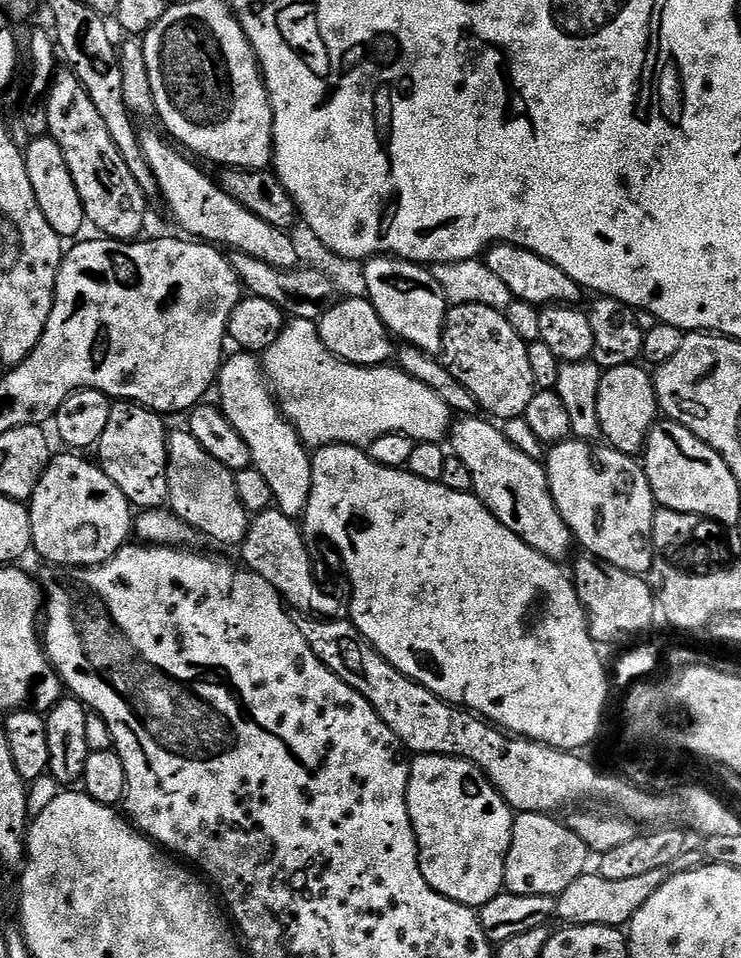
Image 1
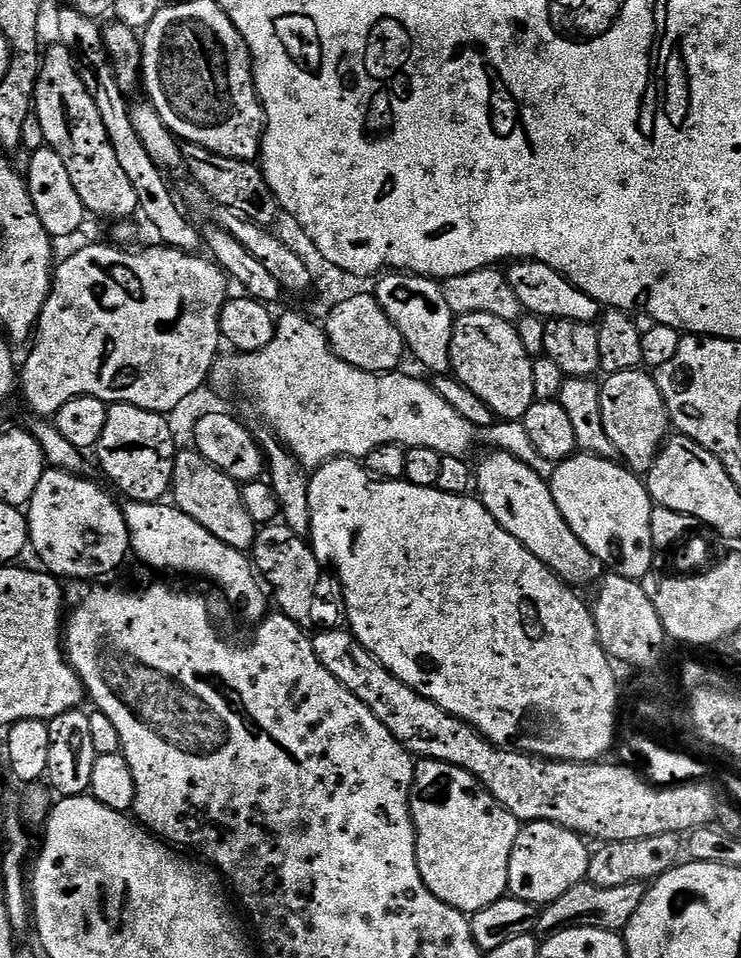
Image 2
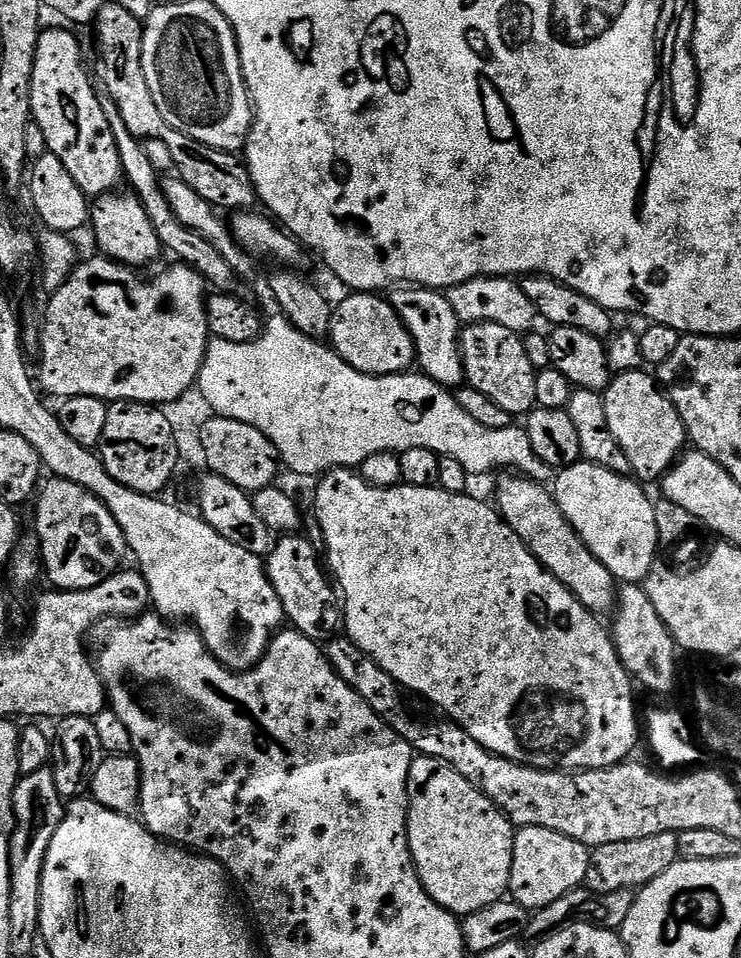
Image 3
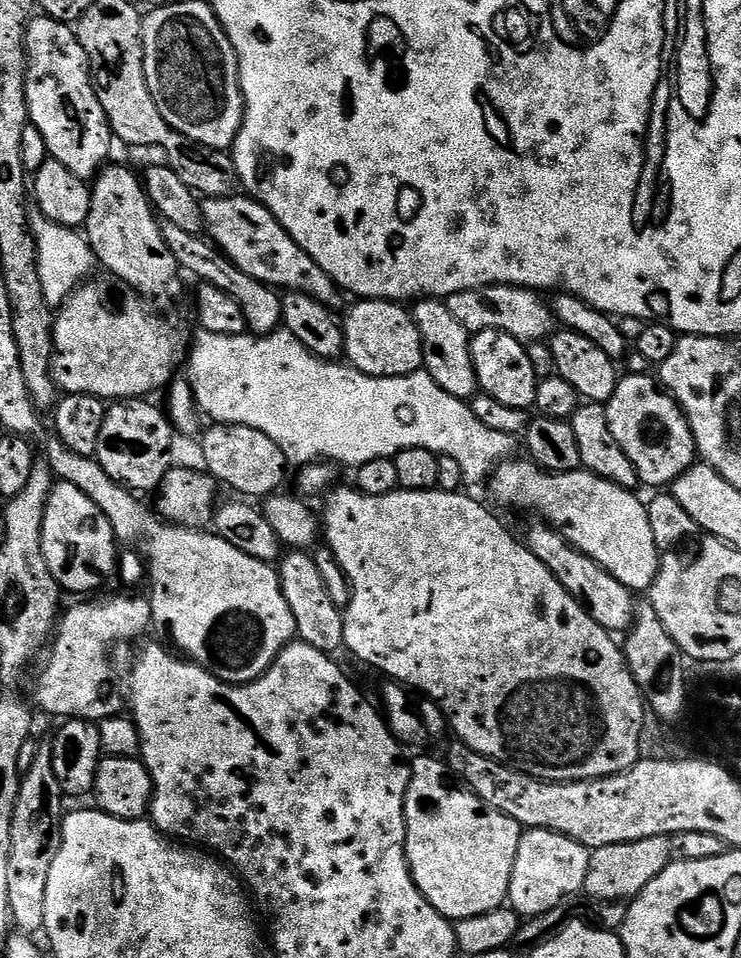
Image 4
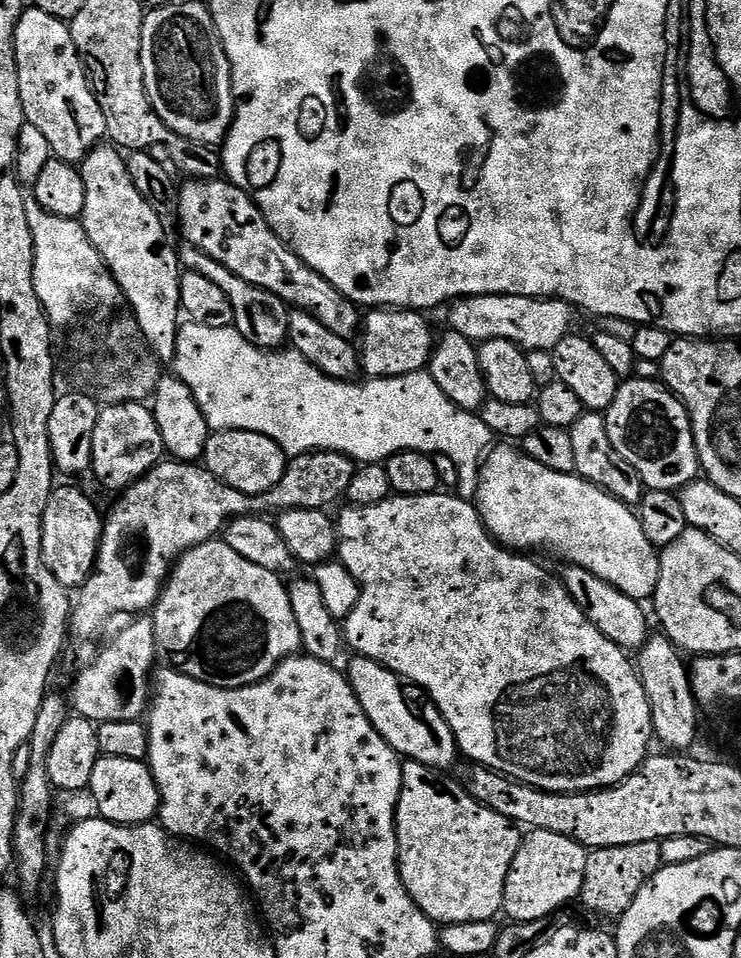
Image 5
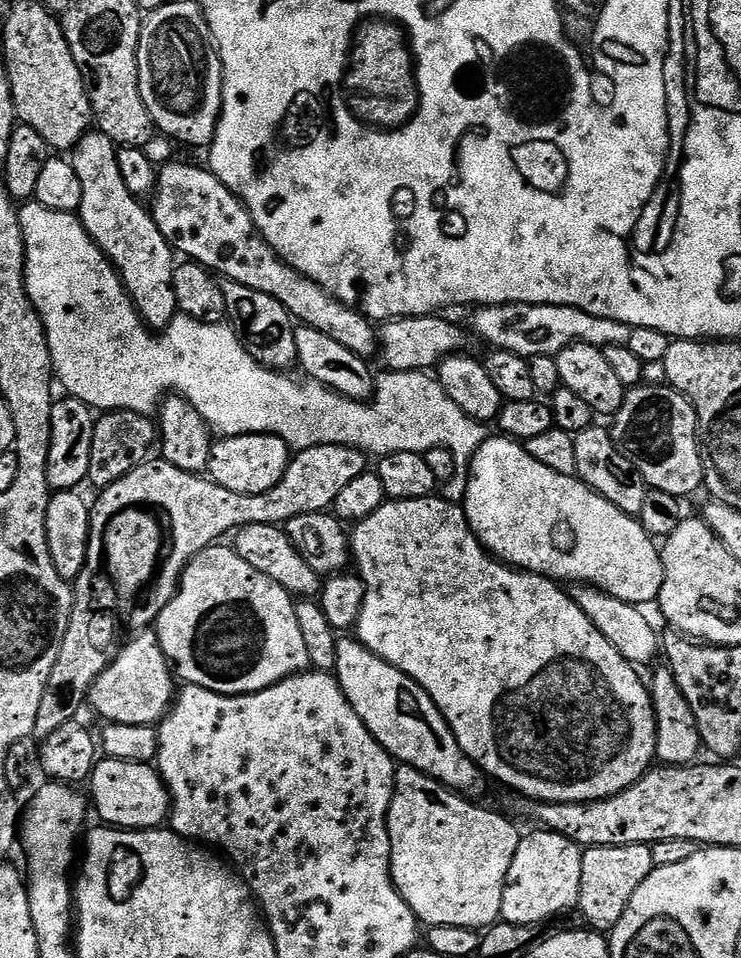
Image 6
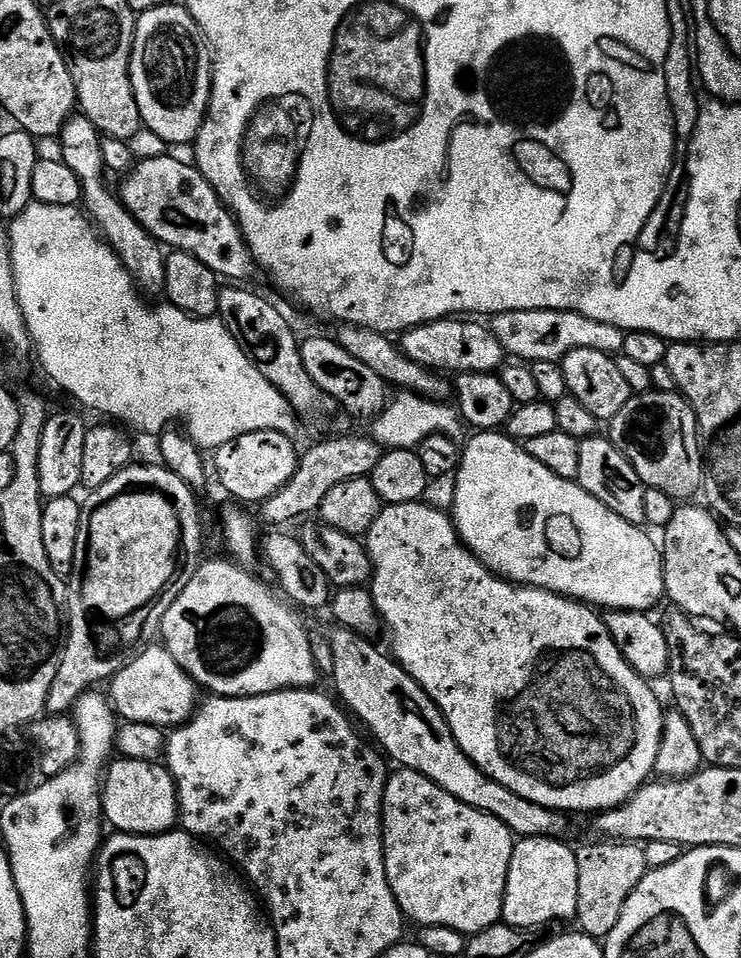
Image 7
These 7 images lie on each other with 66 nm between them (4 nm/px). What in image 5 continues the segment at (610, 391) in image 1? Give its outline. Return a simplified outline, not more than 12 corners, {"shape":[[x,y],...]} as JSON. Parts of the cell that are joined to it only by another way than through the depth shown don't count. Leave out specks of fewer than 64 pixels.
{"shape":[[628,378],[603,413],[645,489],[701,475],[684,403]]}

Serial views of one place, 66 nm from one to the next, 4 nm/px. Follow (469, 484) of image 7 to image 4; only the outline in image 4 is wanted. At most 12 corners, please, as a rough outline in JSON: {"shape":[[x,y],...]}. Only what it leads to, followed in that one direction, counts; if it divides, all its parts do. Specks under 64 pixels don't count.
{"shape":[[509,458],[504,508],[539,519],[633,593],[661,551],[645,501],[592,472]]}

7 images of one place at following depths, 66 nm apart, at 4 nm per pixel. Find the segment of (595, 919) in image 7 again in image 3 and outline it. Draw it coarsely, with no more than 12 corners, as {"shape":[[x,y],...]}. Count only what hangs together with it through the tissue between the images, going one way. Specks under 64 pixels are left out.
{"shape":[[675,832],[591,849],[597,896],[639,890],[676,863]]}

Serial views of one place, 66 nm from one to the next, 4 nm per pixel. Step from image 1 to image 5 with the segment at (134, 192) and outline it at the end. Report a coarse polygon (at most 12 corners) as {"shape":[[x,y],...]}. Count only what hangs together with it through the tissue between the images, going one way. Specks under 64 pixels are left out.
{"shape":[[71,27],[14,30],[25,121],[79,165],[107,137]]}

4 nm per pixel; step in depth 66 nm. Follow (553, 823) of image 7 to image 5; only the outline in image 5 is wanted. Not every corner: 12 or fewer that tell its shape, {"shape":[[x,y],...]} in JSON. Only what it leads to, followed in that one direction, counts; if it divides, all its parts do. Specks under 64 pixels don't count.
{"shape":[[353,655],[346,675],[404,760],[452,770],[456,739],[423,688]]}

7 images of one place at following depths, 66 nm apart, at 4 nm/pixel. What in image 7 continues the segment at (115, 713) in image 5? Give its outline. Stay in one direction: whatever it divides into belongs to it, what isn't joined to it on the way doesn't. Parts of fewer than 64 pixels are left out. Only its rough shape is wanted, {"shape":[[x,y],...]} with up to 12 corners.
{"shape":[[160,642],[112,677],[129,724],[175,730],[196,715],[198,685]]}

